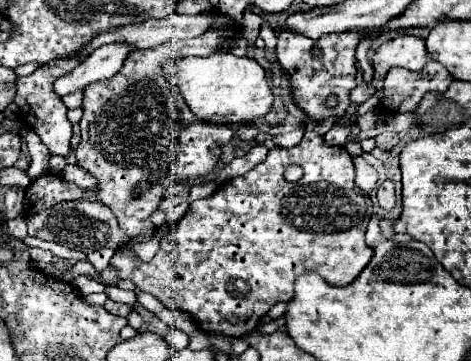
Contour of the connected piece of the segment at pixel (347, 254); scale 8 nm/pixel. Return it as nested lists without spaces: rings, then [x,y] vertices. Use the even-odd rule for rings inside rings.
[[[307,131],[305,137],[301,139],[299,145],[291,147],[291,149],[283,149],[283,147],[273,147],[265,159],[265,163],[257,165],[255,169],[251,169],[249,173],[241,175],[241,177],[235,177],[235,179],[229,179],[225,181],[223,185],[219,185],[219,189],[207,197],[207,199],[199,199],[199,201],[193,201],[185,213],[185,217],[175,225],[175,229],[163,237],[161,241],[161,249],[157,251],[157,255],[153,257],[153,261],[149,263],[143,263],[141,259],[133,257],[133,251],[129,251],[129,247],[121,247],[121,251],[117,251],[111,259],[111,267],[119,271],[119,277],[121,279],[129,279],[137,285],[139,291],[145,291],[145,293],[151,293],[155,295],[167,309],[171,311],[185,311],[193,317],[197,329],[201,329],[203,333],[215,333],[215,335],[225,335],[225,337],[243,337],[243,335],[249,335],[257,329],[259,321],[263,319],[263,315],[279,301],[289,301],[293,297],[293,283],[295,283],[295,277],[305,273],[305,271],[315,271],[319,273],[327,283],[331,285],[349,285],[355,281],[355,277],[367,267],[367,263],[371,261],[373,257],[373,249],[365,243],[365,229],[367,229],[367,223],[371,219],[371,199],[367,193],[363,193],[355,183],[355,169],[353,169],[353,161],[351,161],[351,155],[345,151],[345,147],[335,147],[335,145],[327,145],[323,135],[319,135],[317,131]],[[287,165],[299,165],[303,167],[305,175],[301,181],[297,183],[287,183],[283,179],[283,171]]]

